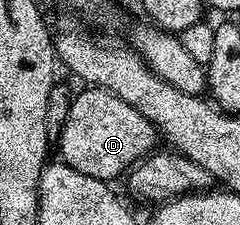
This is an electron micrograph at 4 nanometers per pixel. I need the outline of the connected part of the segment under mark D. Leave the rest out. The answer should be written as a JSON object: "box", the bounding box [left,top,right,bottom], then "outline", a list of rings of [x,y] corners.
{"box":[57,86,161,181],"outline":[[[88,86],[87,91],[76,94],[69,105],[69,117],[57,140],[58,158],[68,163],[77,173],[112,181],[126,176],[135,164],[140,163],[146,155],[156,150],[161,136],[155,124],[145,121],[133,105],[125,105],[121,97],[102,91],[100,87]]]}

